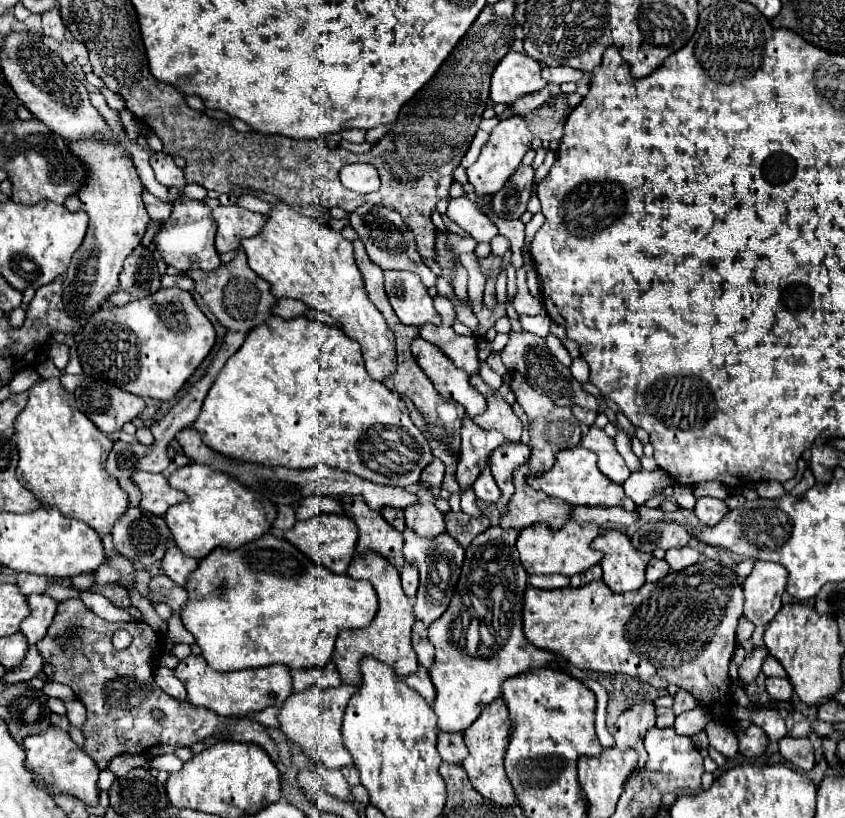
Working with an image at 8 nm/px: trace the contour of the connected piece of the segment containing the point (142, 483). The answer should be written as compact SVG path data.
M137 471L135 475L131 475L131 481L141 489L141 493L143 493L141 507L147 513L163 517L171 505L181 503L185 499L185 493L171 489L167 479L161 473L153 475L153 473Z

